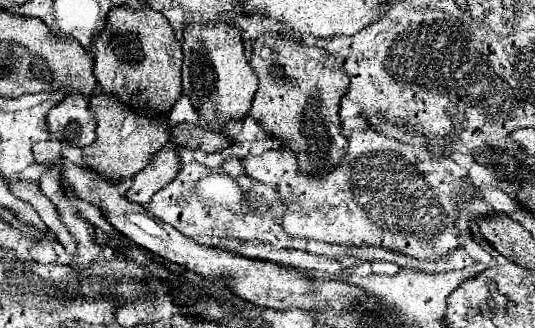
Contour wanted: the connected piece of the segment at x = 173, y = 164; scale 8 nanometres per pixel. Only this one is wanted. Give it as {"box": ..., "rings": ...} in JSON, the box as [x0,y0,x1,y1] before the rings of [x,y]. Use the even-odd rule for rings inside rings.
{"box":[125,144,181,204],"rings":[[[171,144],[161,148],[159,152],[155,152],[155,156],[151,156],[151,164],[147,164],[143,172],[133,176],[133,184],[125,194],[127,200],[137,204],[149,202],[157,190],[167,186],[179,174],[179,170],[181,170],[181,148],[179,146],[171,148]]]}

